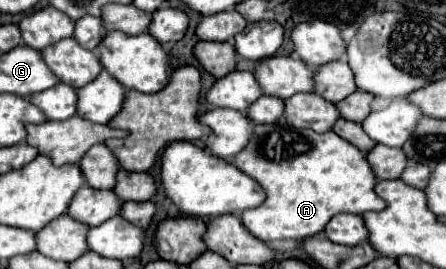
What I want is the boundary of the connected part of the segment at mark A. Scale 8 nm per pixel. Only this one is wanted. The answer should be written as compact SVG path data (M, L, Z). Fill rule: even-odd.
M286 123L254 125L248 145L232 159L232 165L238 167L242 173L250 175L266 191L266 199L262 205L240 213L242 225L264 243L280 239L302 241L310 235L320 233L326 227L326 223L338 213L362 215L368 211L382 211L382 207L386 207L382 199L374 195L376 177L372 175L370 165L366 163L366 155L354 149L354 145L346 143L342 137L334 135L334 131L314 133L310 129L296 129Z

